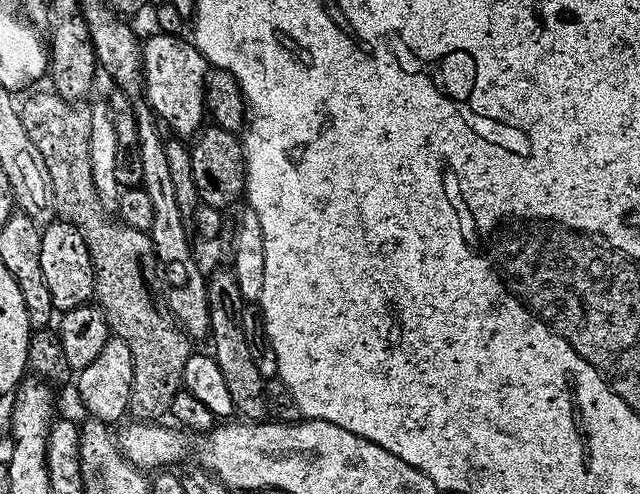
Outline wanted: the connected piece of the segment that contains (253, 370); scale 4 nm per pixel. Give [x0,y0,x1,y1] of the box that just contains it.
[207,266,265,421]

